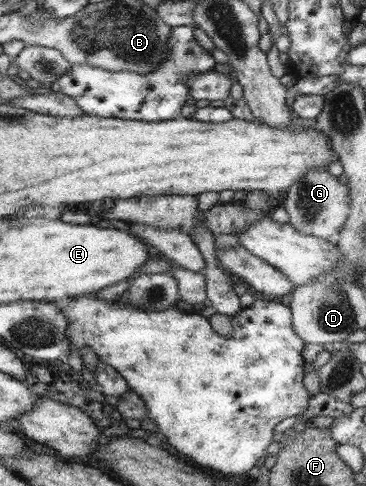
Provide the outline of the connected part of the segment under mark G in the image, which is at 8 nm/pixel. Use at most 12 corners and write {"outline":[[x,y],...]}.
{"outline":[[328,168],[298,177],[283,207],[296,230],[336,238],[350,185]]}

